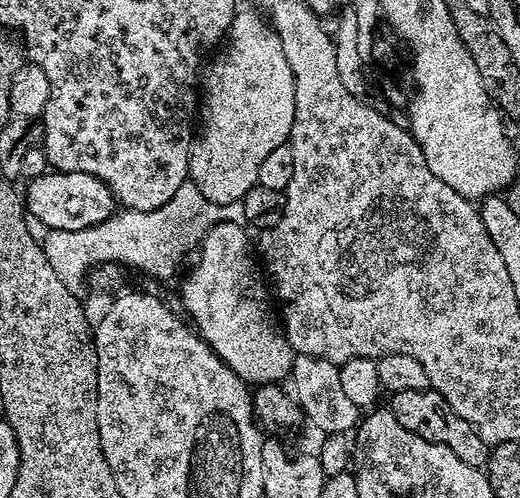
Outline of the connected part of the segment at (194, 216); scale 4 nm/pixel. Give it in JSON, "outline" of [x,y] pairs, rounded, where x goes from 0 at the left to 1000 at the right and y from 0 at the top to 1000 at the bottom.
{"outline":[[[362,357],[310,418],[287,426],[240,418],[223,424],[194,450],[148,458],[148,466],[90,462],[90,478],[81,480],[83,504],[94,530],[102,530],[102,546],[110,546],[113,558],[144,578],[158,570],[160,548],[167,540],[173,544],[204,532],[244,532],[298,558],[325,558],[356,510],[367,500],[373,504],[408,456],[425,446],[465,448],[467,426],[465,406],[417,412],[415,406],[402,404],[383,367]]]}

